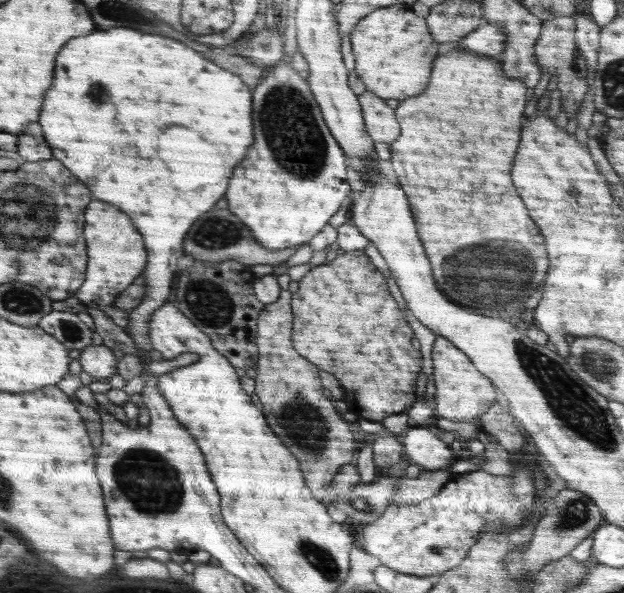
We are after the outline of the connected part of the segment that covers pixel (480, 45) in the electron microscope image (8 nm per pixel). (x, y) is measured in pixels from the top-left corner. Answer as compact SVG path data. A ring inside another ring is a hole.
M487 24L484 27L477 27L472 33L465 35L458 42L456 48L464 48L477 54L499 57L506 49L505 29L498 25Z

